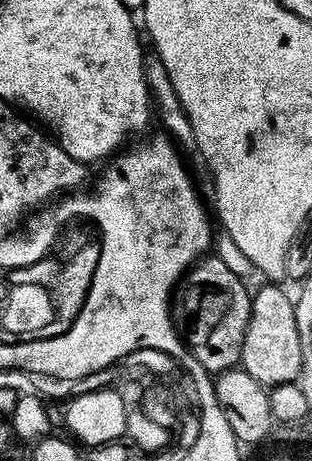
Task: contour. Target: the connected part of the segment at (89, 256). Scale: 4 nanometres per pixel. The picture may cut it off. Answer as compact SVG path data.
M160 133L150 143L132 147L122 150L108 164L110 167L102 173L97 188L90 195L73 193L64 198L67 200L63 203L53 205L58 207L48 208L51 218L66 219L58 221L57 228L53 231L53 243L49 239L43 240L37 255L29 255L23 260L24 266L27 267L37 263L40 267L65 267L75 273L85 267L97 267L95 281L91 284L89 302L80 320L73 321L75 328L70 335L62 340L44 338L45 355L25 355L23 359L19 359L23 367L30 367L34 373L47 373L50 377L65 374L85 375L86 372L92 372L109 363L109 360L117 359L121 353L143 345L162 348L163 353L176 359L190 358L188 346L175 326L171 310L171 292L180 284L189 268L208 252L205 250L208 247L210 250L215 232L209 228L209 215L205 212L205 203L201 200L184 161L180 159L182 156L173 140Z

